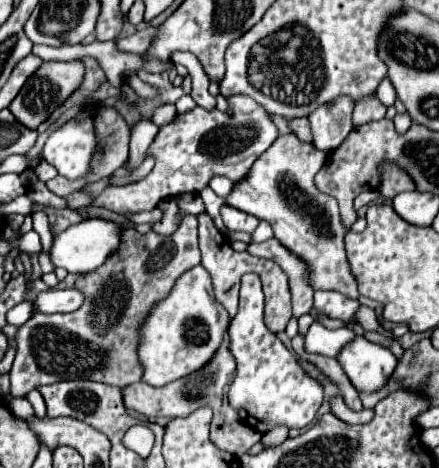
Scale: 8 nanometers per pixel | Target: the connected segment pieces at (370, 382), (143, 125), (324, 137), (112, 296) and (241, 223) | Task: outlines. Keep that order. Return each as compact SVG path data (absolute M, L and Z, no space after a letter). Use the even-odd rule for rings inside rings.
M355 336L355 342L337 354L337 362L355 388L377 392L393 374L397 358L387 348L369 342L365 336Z
M139 120L131 128L131 154L129 154L129 162L127 162L129 170L135 170L141 166L155 136L157 136L157 128L151 126L151 122L147 122L147 120Z
M337 98L337 102L329 102L329 106L319 106L309 116L313 146L317 150L331 152L347 138L347 134L353 130L353 106L355 102L349 102L349 98Z
M185 216L181 226L171 236L161 236L157 232L139 234L137 230L125 230L121 234L121 250L107 258L107 262L93 272L93 290L87 292L85 304L71 314L35 314L31 320L27 320L19 332L17 332L17 354L13 368L9 372L11 376L11 394L5 398L9 402L17 396L27 396L29 390L43 386L43 384L55 384L63 380L91 380L91 382L103 382L109 386L125 388L129 384L135 384L143 378L141 360L137 358L137 346L141 338L141 326L145 318L149 316L149 310L165 296L169 296L169 290L175 286L177 278L197 266L201 262L201 252L197 246L197 218Z
M223 204L221 206L221 218L223 218L223 222L225 222L225 226L229 228L229 230L243 230L243 232L253 232L255 228L257 228L257 224L259 224L259 220L257 218L253 218L251 214L245 214L245 212L241 212L241 210L237 210L237 208L229 208L227 204Z

